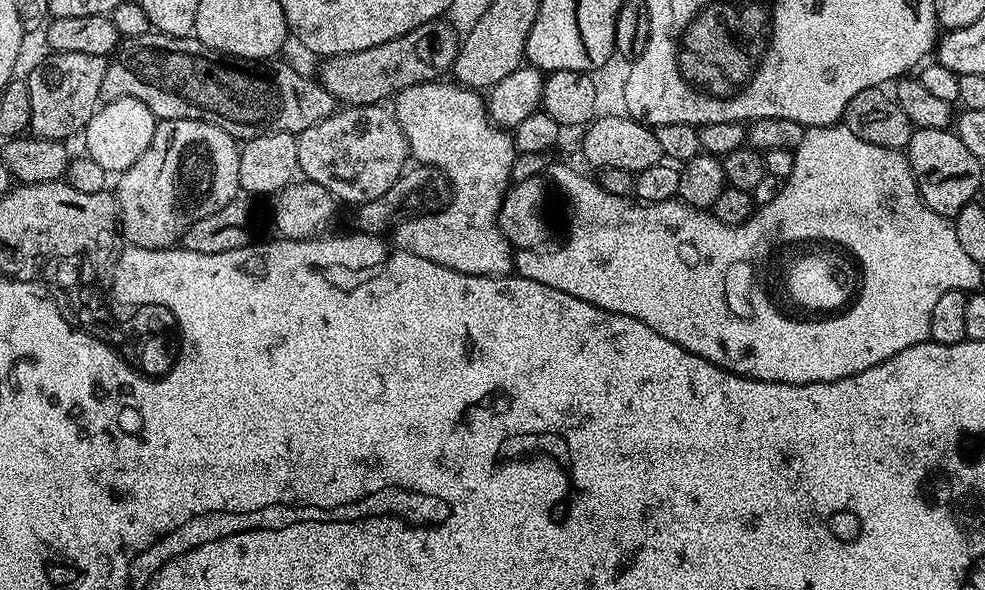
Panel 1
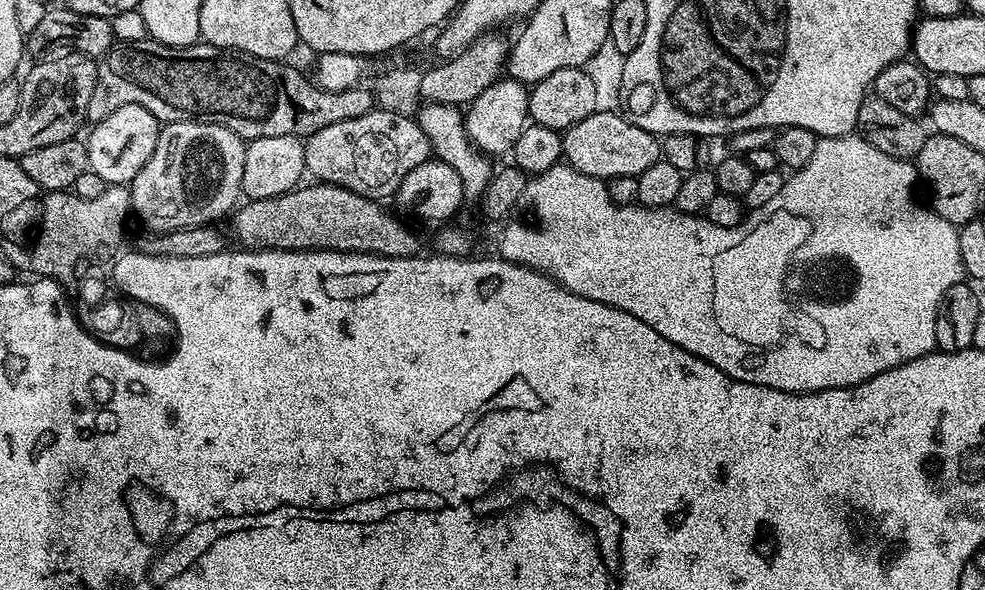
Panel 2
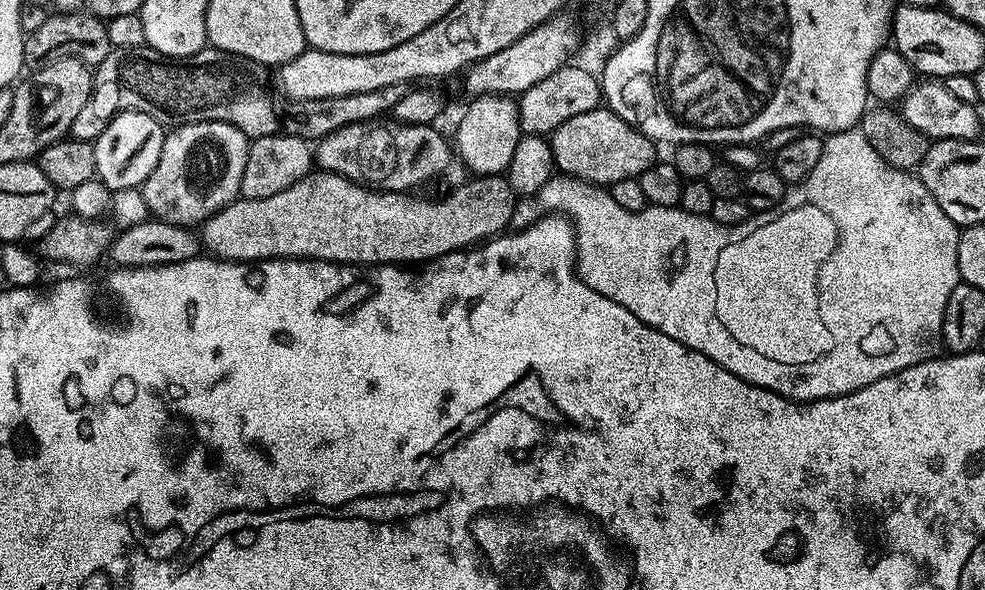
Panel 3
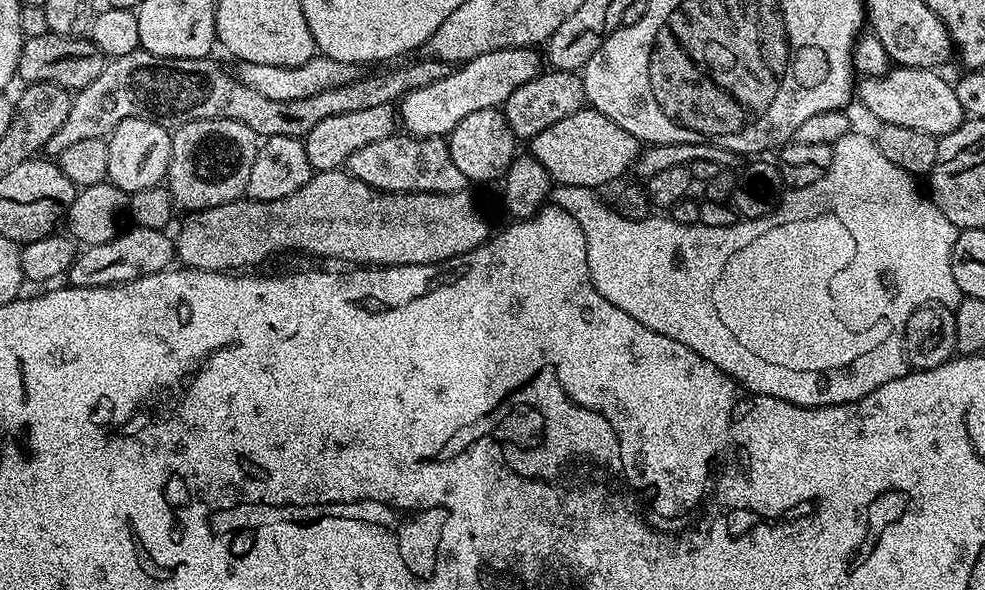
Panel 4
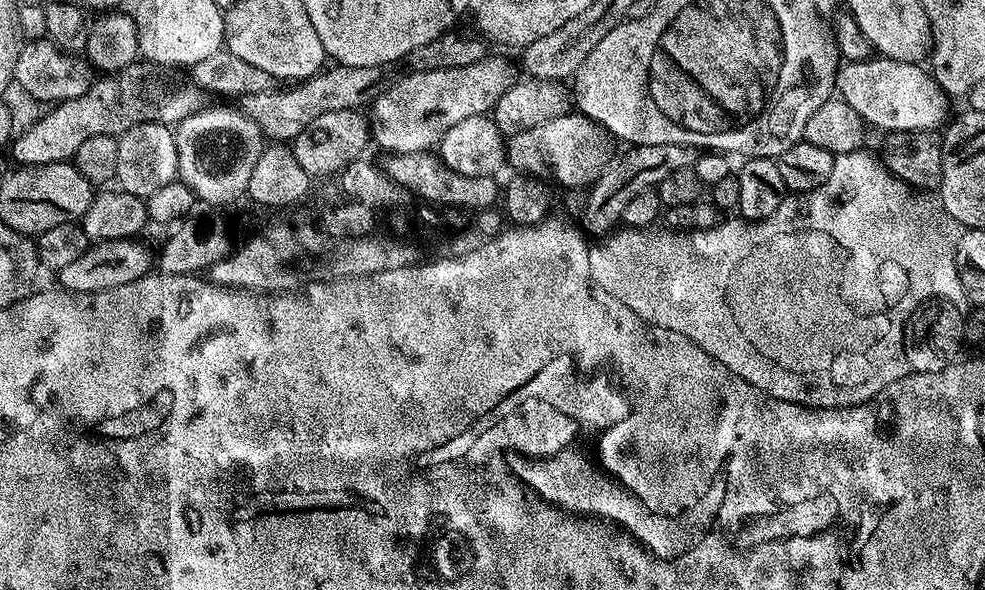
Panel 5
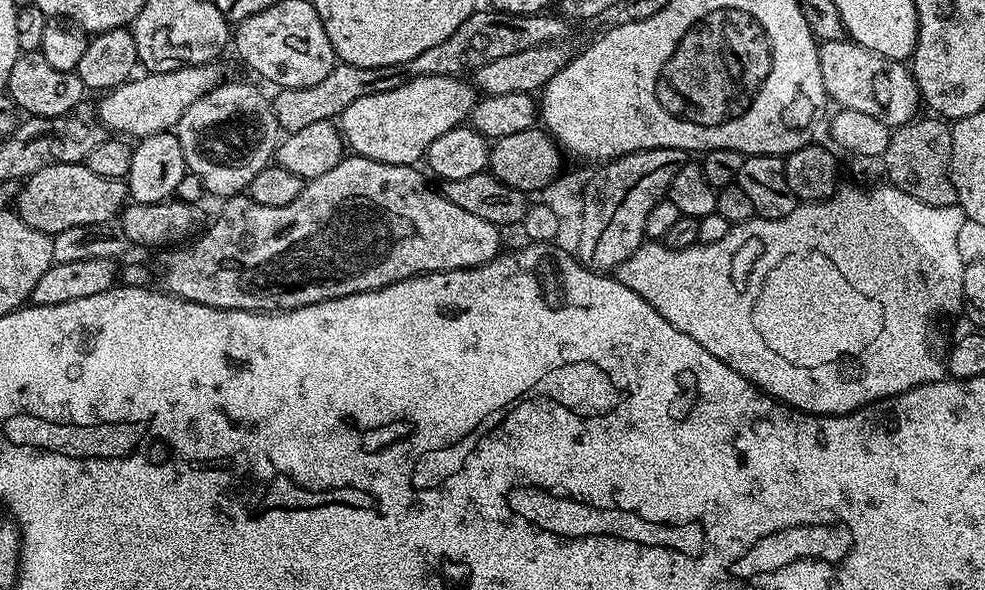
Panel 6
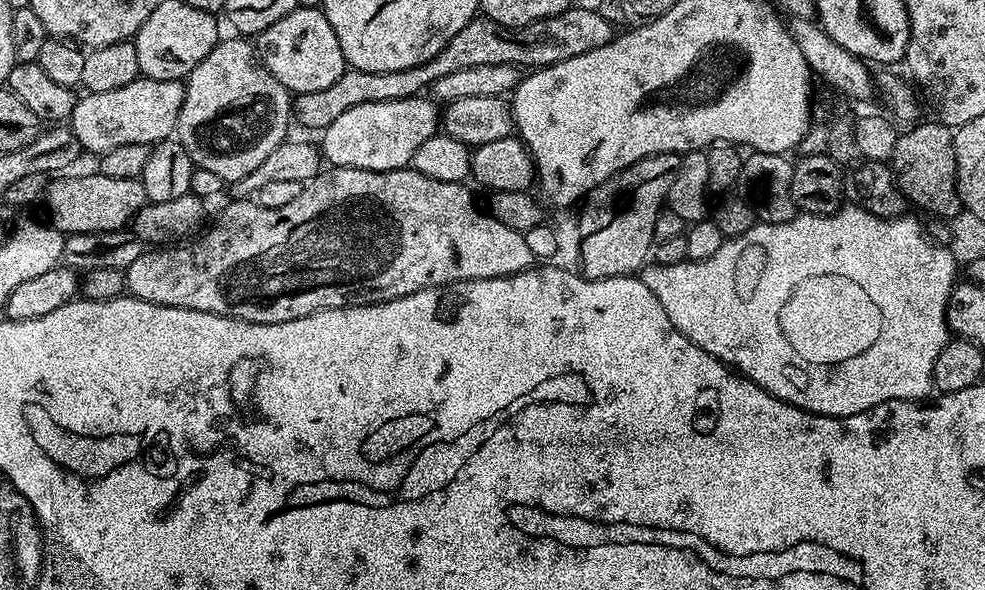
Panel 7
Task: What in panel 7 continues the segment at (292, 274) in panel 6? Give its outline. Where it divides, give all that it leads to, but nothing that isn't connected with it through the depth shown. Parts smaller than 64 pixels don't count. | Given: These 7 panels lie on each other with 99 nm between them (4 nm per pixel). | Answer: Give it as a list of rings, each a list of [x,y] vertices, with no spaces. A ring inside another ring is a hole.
[[[411,166],[389,172],[329,167],[307,181],[302,194],[298,194],[298,198],[294,198],[294,202],[288,203],[287,206],[263,208],[255,199],[236,198],[233,199],[233,204],[225,206],[224,213],[216,220],[216,225],[212,229],[209,227],[199,238],[176,247],[160,246],[155,250],[146,250],[136,261],[130,262],[126,270],[126,288],[139,300],[162,306],[213,312],[219,316],[231,316],[234,320],[245,320],[251,324],[281,324],[308,316],[312,312],[320,312],[324,308],[350,308],[353,304],[381,304],[387,300],[402,298],[406,294],[414,294],[423,288],[441,288],[443,284],[453,284],[463,280],[513,276],[533,267],[534,258],[530,254],[530,249],[526,247],[524,234],[518,230],[510,230],[510,226],[498,222],[498,218],[494,218],[491,211],[484,209],[483,212],[476,205],[475,198],[464,187],[463,183],[438,182]]]

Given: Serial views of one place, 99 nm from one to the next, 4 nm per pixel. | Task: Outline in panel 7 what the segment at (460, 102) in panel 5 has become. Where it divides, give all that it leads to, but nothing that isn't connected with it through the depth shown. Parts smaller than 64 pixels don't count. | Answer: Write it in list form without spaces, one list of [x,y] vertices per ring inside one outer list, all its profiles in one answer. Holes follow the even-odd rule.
[[[421,95],[350,106],[346,114],[334,118],[334,122],[323,129],[324,141],[319,141],[318,147],[323,159],[334,168],[389,172],[409,167],[418,146],[422,146],[426,138],[437,135],[441,127],[442,116],[435,107],[431,99]]]

